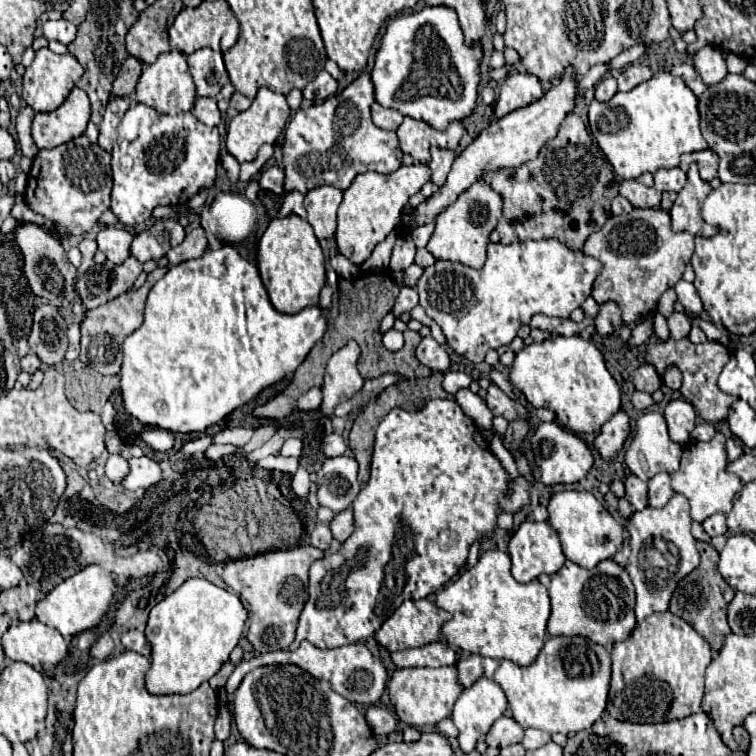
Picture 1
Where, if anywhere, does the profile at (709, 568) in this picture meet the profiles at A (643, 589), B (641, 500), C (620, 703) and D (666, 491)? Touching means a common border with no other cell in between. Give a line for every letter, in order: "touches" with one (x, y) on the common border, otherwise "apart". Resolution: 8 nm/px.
A: touches (686, 575)
B: apart
C: touches (693, 627)
D: apart

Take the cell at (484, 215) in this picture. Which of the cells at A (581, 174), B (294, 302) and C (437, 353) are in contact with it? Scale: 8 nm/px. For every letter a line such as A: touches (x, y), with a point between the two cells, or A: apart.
A: touches (501, 203)
B: apart
C: apart

